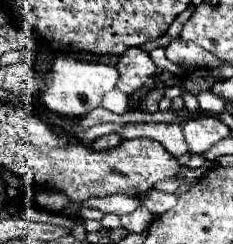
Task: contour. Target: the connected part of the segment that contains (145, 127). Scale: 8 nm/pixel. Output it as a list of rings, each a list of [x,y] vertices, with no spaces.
[[[169,122],[169,124],[131,124],[127,128],[121,128],[117,134],[121,134],[123,138],[151,138],[157,140],[169,154],[173,156],[181,156],[189,152],[189,146],[185,142],[183,136],[183,128],[181,124]]]

